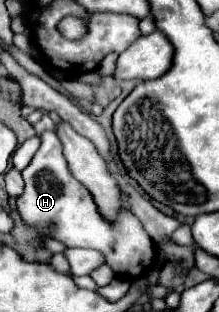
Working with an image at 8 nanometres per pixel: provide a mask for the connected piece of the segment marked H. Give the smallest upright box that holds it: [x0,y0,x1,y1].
[17,130,155,278]

